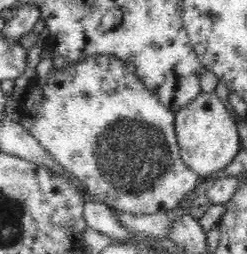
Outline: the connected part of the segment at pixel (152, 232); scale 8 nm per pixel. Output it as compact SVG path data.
M190 205L187 208L181 210L175 209L171 212L160 212L154 215L139 215L133 216L131 213L125 214L119 212L113 208L114 213L118 215L118 219L122 222L122 225L130 233L141 233L145 236L151 236L151 238L168 238L169 231L173 227L173 223L183 217L183 215L189 215Z

